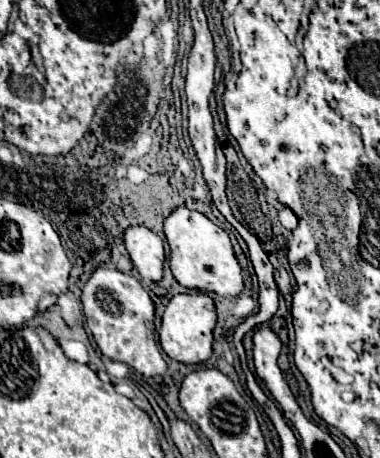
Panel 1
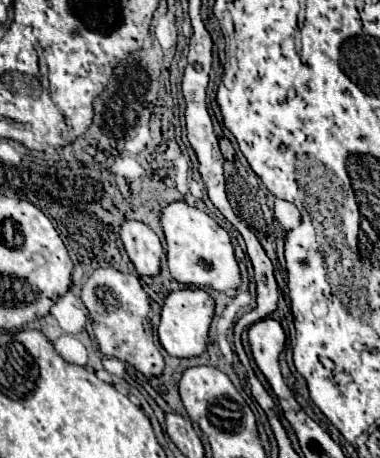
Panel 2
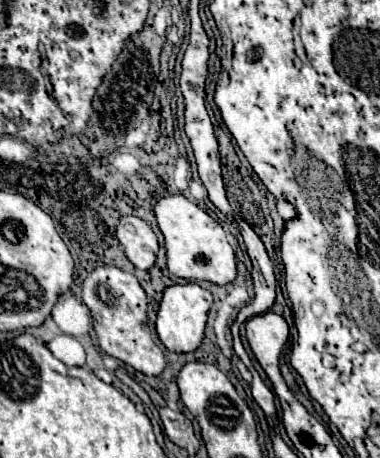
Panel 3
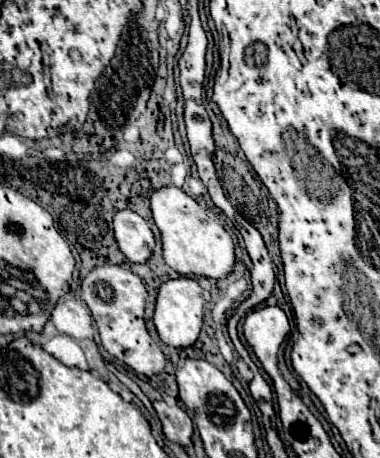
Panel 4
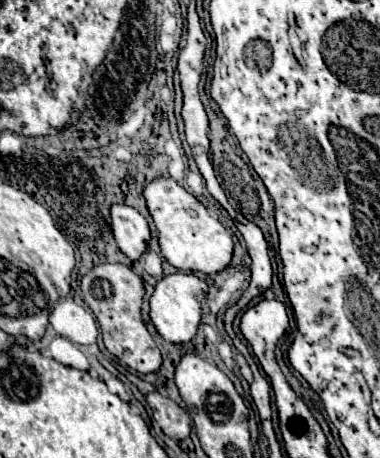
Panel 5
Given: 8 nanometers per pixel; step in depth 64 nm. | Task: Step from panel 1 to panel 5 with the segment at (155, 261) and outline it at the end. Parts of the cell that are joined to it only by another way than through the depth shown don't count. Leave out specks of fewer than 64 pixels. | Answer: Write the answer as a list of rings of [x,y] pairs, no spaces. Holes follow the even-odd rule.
[[[112,204],[110,218],[112,218],[112,232],[118,248],[130,260],[138,260],[144,254],[150,240],[146,218],[136,208],[126,204]]]

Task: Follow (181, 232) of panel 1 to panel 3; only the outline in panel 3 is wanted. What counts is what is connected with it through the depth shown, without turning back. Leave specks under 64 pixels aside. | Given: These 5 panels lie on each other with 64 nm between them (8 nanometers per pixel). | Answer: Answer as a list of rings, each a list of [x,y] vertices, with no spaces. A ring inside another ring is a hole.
[[[166,194],[154,204],[154,214],[158,228],[164,234],[168,270],[184,280],[206,280],[214,284],[228,284],[236,278],[236,258],[234,250],[228,244],[226,232],[222,226],[208,216],[194,202],[178,194]]]

